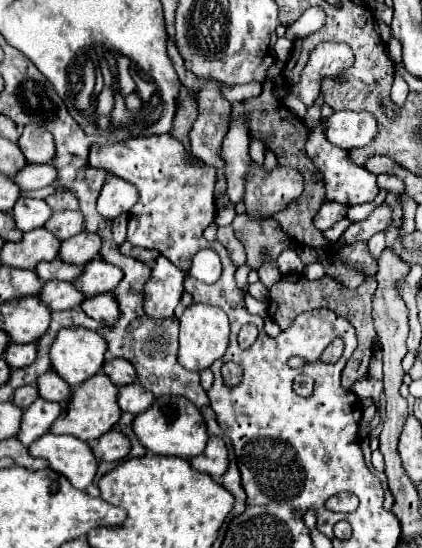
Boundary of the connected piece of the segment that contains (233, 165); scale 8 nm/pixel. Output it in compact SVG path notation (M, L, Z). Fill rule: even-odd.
M236 122L236 126L230 126L230 130L226 132L222 146L218 150L220 160L224 162L224 176L226 176L226 184L228 184L228 198L232 204L242 202L244 198L244 190L246 190L246 178L254 166L250 154L248 154L248 130L244 130L244 126L240 126L240 122Z

